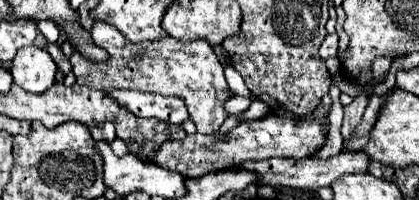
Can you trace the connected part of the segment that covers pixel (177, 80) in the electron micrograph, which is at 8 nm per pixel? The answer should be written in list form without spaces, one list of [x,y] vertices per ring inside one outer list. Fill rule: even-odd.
[[[95,21],[91,29],[91,39],[97,47],[109,53],[109,59],[91,61],[79,51],[73,51],[69,61],[73,65],[73,73],[79,85],[87,85],[91,89],[125,87],[161,95],[179,95],[185,101],[189,117],[197,125],[197,131],[207,135],[219,131],[219,127],[227,119],[223,103],[229,99],[229,85],[223,75],[223,65],[219,63],[217,55],[213,53],[213,47],[205,39],[193,39],[191,43],[187,43],[165,35],[157,41],[131,43],[123,37],[123,33],[117,27],[103,21]]]

